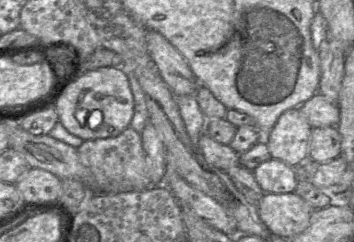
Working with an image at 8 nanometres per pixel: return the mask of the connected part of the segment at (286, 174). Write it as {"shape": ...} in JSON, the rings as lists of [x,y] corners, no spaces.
{"shape":[[[275,158],[258,165],[253,174],[264,193],[293,193],[297,186],[295,168]]]}

